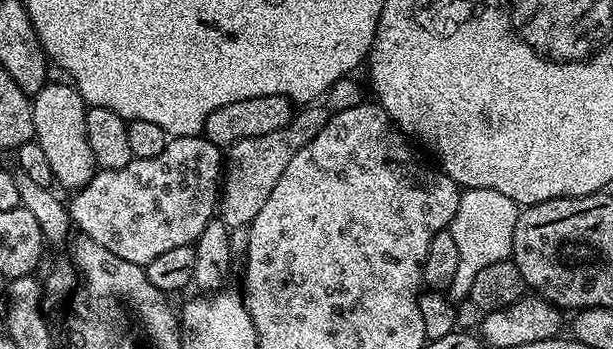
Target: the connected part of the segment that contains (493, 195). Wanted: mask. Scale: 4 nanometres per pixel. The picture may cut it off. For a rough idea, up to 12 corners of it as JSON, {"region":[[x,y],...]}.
{"region":[[491,189],[458,198],[448,231],[460,264],[448,290],[469,298],[484,267],[513,254],[520,207]]}

